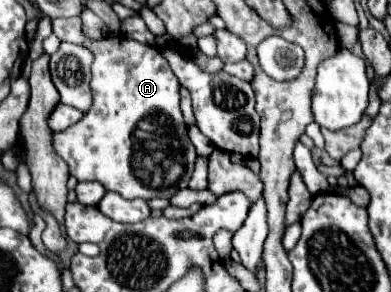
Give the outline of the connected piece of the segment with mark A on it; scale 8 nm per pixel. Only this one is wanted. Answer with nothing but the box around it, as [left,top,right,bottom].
[51,18,197,198]

